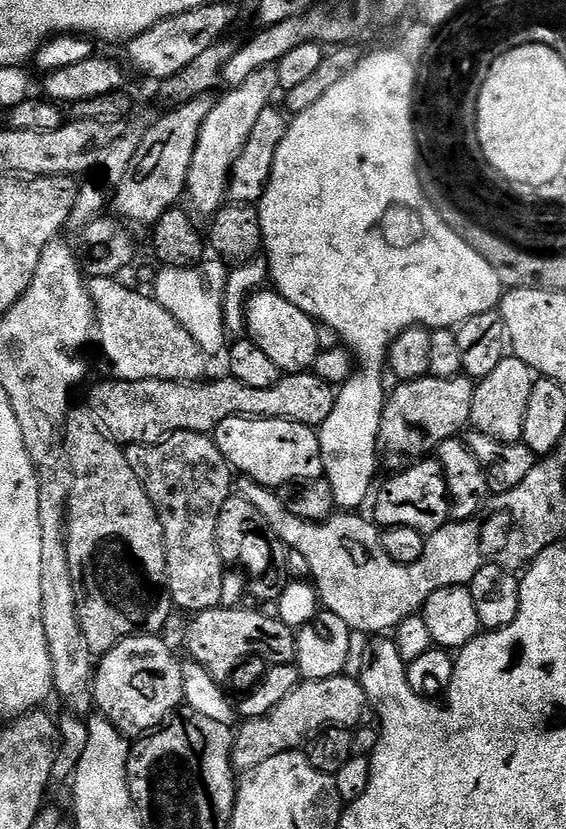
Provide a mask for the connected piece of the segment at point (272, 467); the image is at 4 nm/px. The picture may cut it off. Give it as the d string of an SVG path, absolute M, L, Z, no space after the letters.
M235 416L216 427L214 439L226 462L241 477L253 480L263 488L279 489L295 480L319 480L324 475L320 438L315 428L295 424L293 420L266 420Z

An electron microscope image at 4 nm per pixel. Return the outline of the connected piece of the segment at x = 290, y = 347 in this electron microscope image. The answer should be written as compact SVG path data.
M264 291L253 292L248 298L248 303L244 305L247 335L253 344L257 344L270 357L270 362L274 362L274 366L280 368L281 373L295 374L311 369L314 358L320 353L322 347L321 329L317 321L302 310L298 310L294 302L290 302L279 292Z

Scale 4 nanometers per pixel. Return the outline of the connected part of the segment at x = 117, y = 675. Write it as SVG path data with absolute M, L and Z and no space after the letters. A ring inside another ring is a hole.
M156 634L123 637L116 641L109 652L99 657L95 665L94 675L91 678L95 707L98 712L100 710L99 715L113 728L117 728L125 738L136 738L141 734L151 733L157 726L163 725L169 719L167 716L170 714L172 716L184 700L181 661L176 660L175 654L168 649L167 642L160 639L164 638Z

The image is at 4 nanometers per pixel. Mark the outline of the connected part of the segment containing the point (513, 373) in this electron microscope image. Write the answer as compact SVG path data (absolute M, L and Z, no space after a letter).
M505 355L502 362L498 362L498 366L494 366L494 370L490 370L490 374L486 374L472 389L472 401L470 402L470 424L473 429L482 434L486 434L490 438L494 438L498 442L506 442L514 444L524 439L524 423L526 422L526 406L530 404L530 390L537 382L530 366L526 366L526 362L522 362L514 355Z

